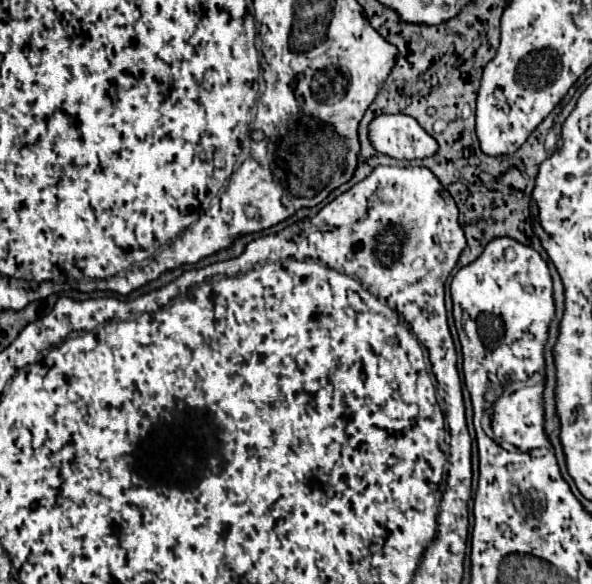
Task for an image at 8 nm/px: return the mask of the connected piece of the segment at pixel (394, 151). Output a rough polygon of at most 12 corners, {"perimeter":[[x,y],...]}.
{"perimeter":[[414,117],[370,123],[372,145],[396,159],[438,149]]}

